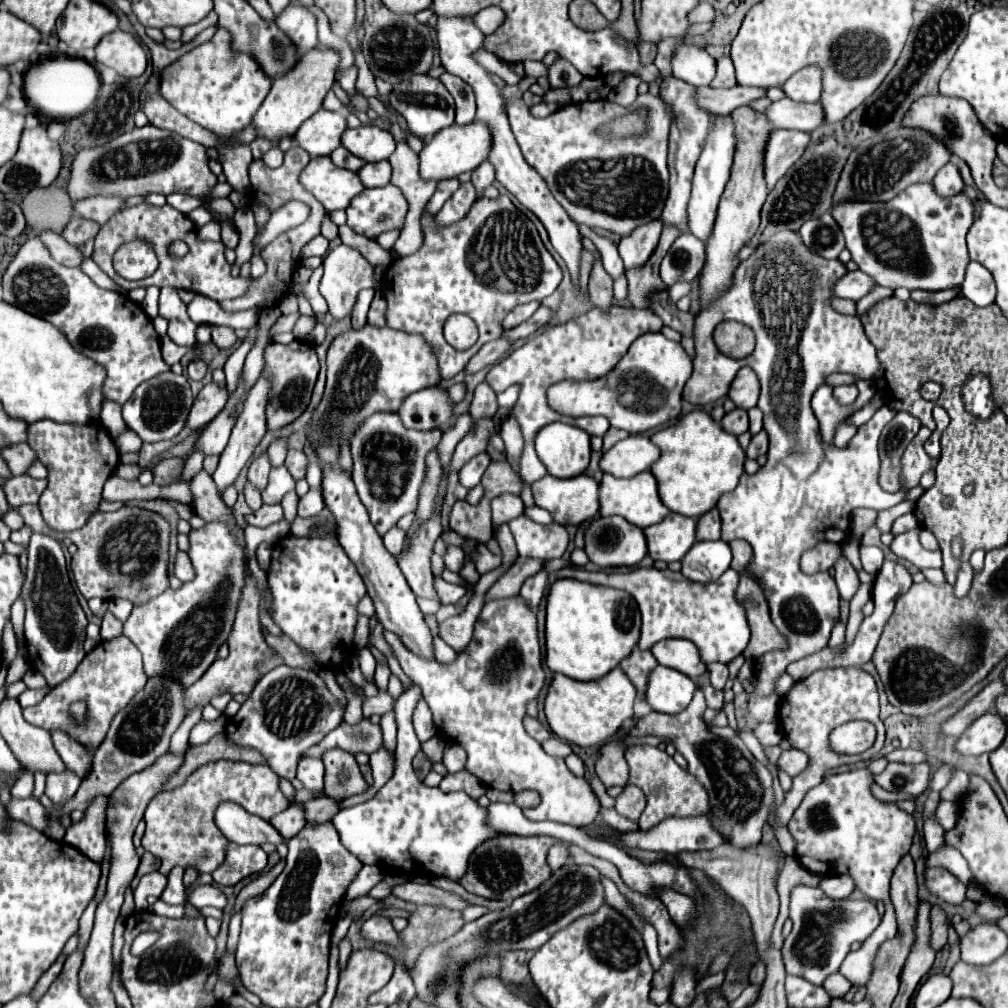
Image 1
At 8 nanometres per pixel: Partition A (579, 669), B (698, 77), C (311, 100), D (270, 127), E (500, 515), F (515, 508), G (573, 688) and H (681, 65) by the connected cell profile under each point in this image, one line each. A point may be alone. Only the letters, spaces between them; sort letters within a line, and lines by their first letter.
A
B H
C D
E F
G

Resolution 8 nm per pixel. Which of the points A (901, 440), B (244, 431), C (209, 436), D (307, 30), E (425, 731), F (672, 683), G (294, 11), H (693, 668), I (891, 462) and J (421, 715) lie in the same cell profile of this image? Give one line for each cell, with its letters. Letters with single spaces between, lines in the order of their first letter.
A I
B
C
D G
E J
F
H

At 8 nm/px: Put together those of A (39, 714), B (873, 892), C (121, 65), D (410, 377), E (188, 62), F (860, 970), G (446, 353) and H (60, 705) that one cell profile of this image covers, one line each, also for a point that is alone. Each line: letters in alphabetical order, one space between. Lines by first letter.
A H
B F
C
D
E
G

